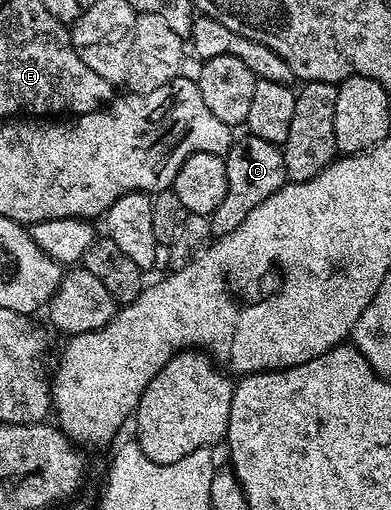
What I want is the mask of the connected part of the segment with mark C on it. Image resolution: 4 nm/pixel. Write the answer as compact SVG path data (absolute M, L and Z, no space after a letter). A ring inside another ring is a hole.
M244 133L233 142L232 148L224 156L226 165L226 197L222 197L222 205L214 209L210 216L210 229L213 236L234 233L238 225L246 223L246 217L253 209L258 209L266 197L279 191L286 182L284 174L284 153L277 144L262 141L262 137Z

